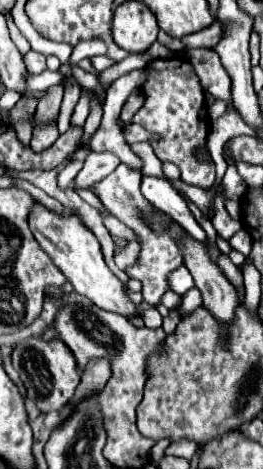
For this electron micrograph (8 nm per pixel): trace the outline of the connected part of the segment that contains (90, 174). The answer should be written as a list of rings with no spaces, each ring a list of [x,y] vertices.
[[[91,152],[87,156],[87,160],[85,160],[83,170],[75,178],[75,186],[91,190],[91,186],[97,180],[105,178],[107,174],[111,174],[119,164],[121,164],[121,160],[111,152]]]

